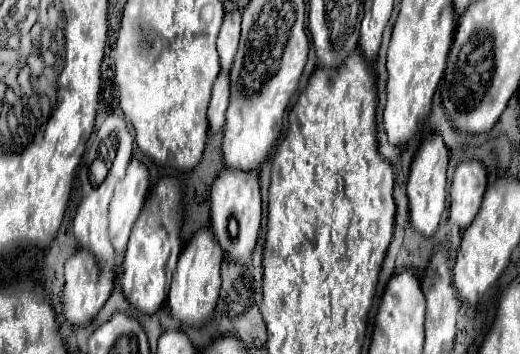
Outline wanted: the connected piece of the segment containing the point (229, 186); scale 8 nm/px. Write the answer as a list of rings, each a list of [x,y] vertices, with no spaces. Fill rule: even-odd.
[[[222,170],[220,176],[214,180],[212,192],[210,192],[210,204],[212,204],[212,232],[218,240],[218,244],[224,248],[226,256],[234,260],[236,264],[248,264],[252,260],[254,246],[258,242],[260,234],[260,222],[262,222],[262,200],[260,200],[260,184],[258,184],[258,170],[244,172],[244,170]],[[230,220],[238,222],[236,236],[230,234],[228,224]]]

